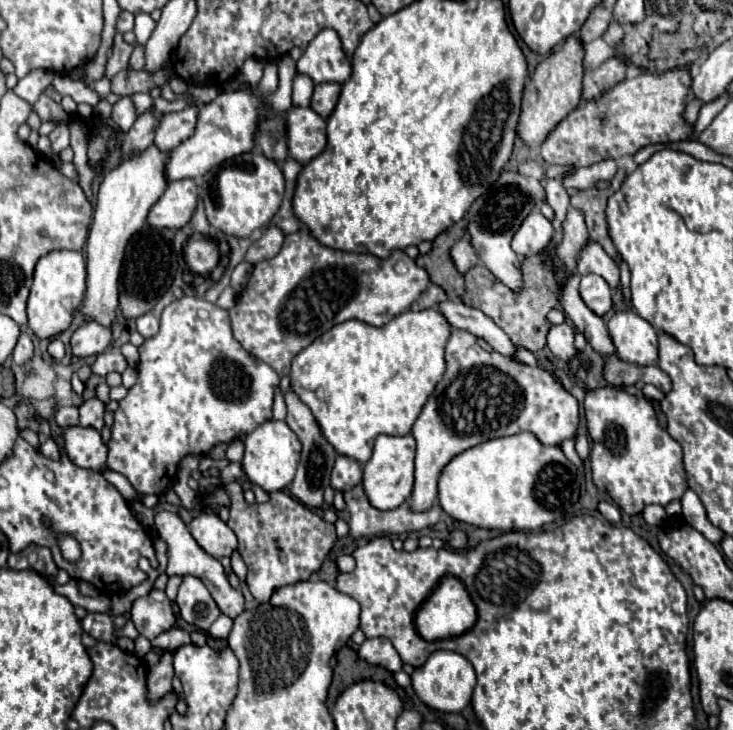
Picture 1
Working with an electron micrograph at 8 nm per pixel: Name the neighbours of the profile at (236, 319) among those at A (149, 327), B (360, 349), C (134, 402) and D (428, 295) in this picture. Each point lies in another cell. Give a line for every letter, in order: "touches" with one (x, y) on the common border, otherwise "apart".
A: apart
B: touches (340, 323)
C: touches (248, 351)
D: touches (419, 295)

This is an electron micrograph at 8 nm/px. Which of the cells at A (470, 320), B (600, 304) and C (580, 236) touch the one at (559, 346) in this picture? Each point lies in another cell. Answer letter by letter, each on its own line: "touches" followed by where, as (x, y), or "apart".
A: apart
B: apart
C: touches (546, 334)

